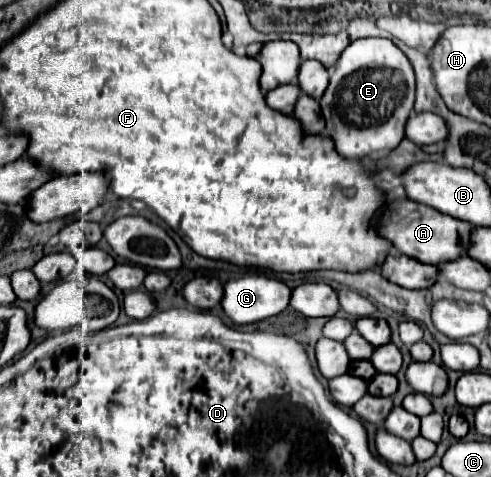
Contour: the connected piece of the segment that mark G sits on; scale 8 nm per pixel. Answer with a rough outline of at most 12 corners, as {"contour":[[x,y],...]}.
{"contour":[[261,274],[225,282],[221,308],[235,324],[283,312],[291,290]]}

